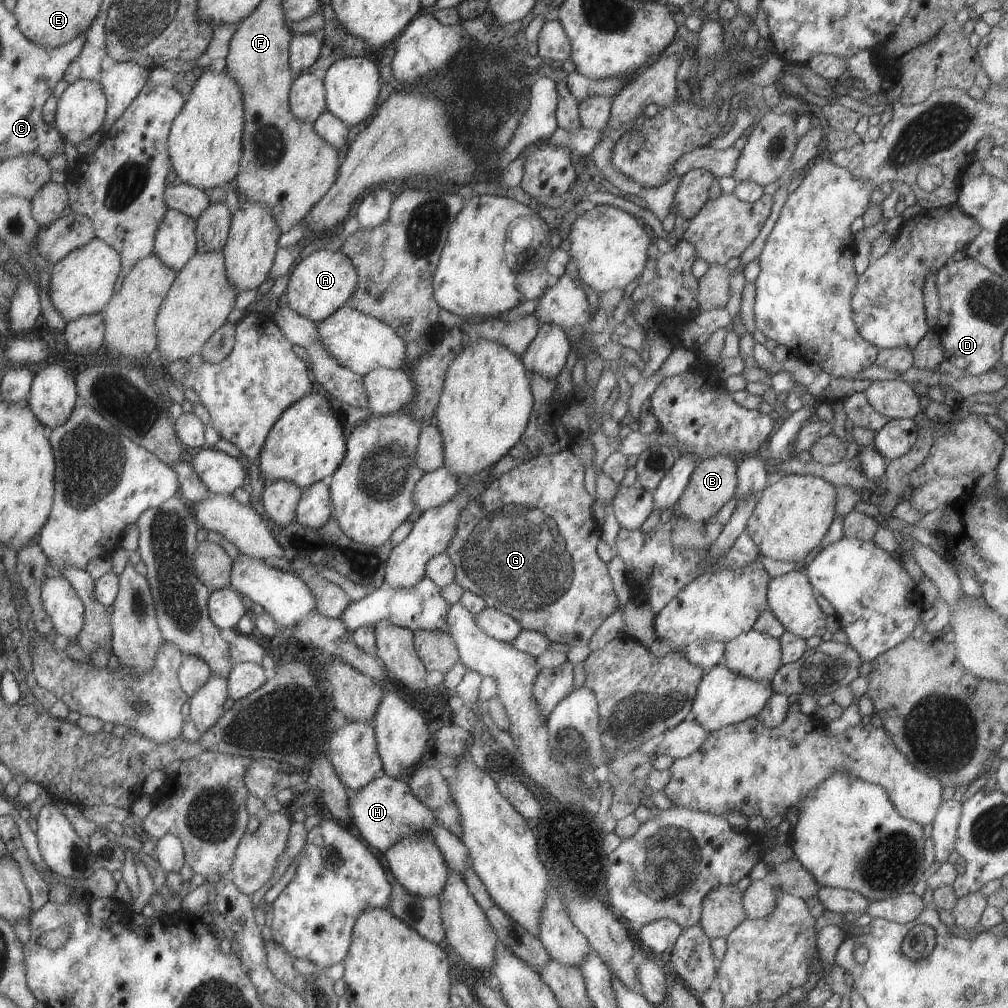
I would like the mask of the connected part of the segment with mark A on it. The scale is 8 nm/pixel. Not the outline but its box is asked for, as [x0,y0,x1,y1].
[282,247,357,322]

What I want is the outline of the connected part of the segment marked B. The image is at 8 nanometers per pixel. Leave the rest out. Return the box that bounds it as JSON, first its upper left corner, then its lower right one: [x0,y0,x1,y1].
[676,455,736,522]

